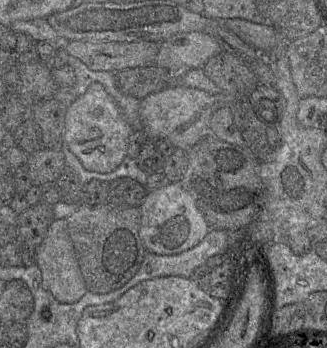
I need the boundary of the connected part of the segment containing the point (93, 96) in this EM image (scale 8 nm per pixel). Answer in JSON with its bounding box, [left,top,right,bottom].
[63,83,133,174]

